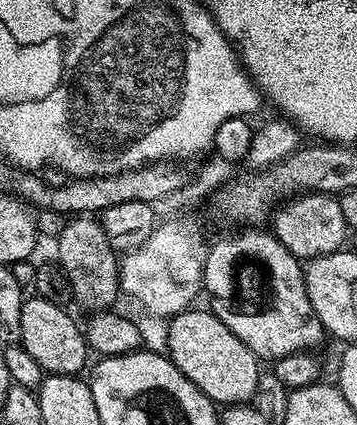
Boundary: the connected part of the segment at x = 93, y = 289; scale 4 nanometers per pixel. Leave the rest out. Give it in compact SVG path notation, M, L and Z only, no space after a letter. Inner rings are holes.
M83 213L78 217L71 217L59 231L59 263L67 270L67 275L71 278L71 291L90 309L107 309L112 306L115 295L120 294L119 290L119 265L120 256L114 247L111 246L109 237L105 237L105 229L98 218L90 214Z

